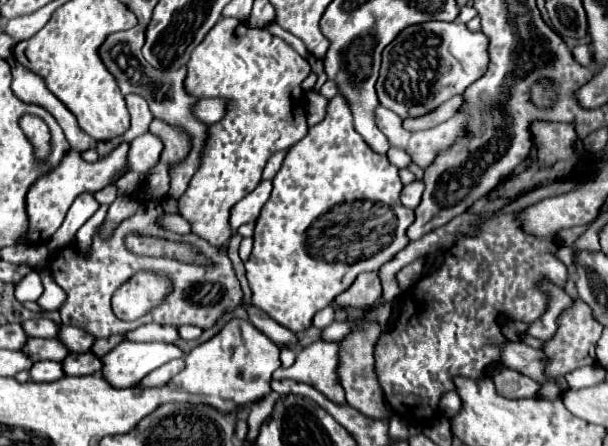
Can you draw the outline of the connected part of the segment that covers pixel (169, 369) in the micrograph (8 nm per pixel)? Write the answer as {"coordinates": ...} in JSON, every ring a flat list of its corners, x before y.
{"coordinates":[[175,359,175,361,171,361,171,363,165,363,163,367,159,367,159,369,151,371,151,375,143,377,135,387,143,387,143,389,147,389,147,387,155,387,155,385,157,385,157,387,161,387,163,383,167,385,167,383,171,381,171,377,173,377,173,375,181,373,181,369,185,369,183,359]]}

